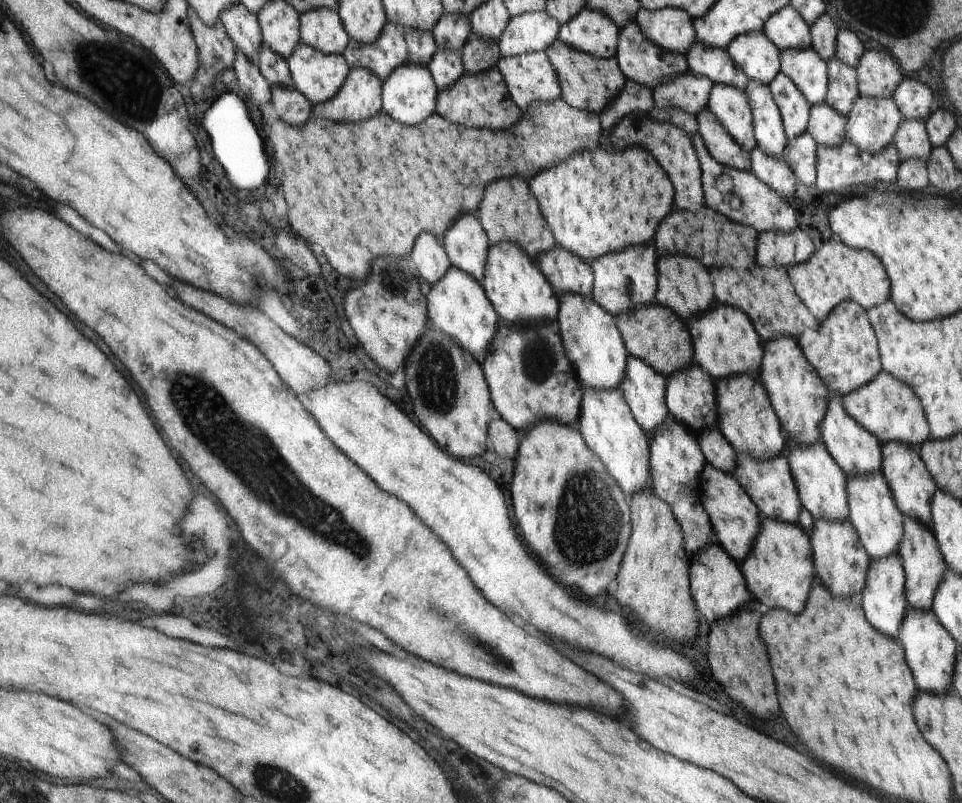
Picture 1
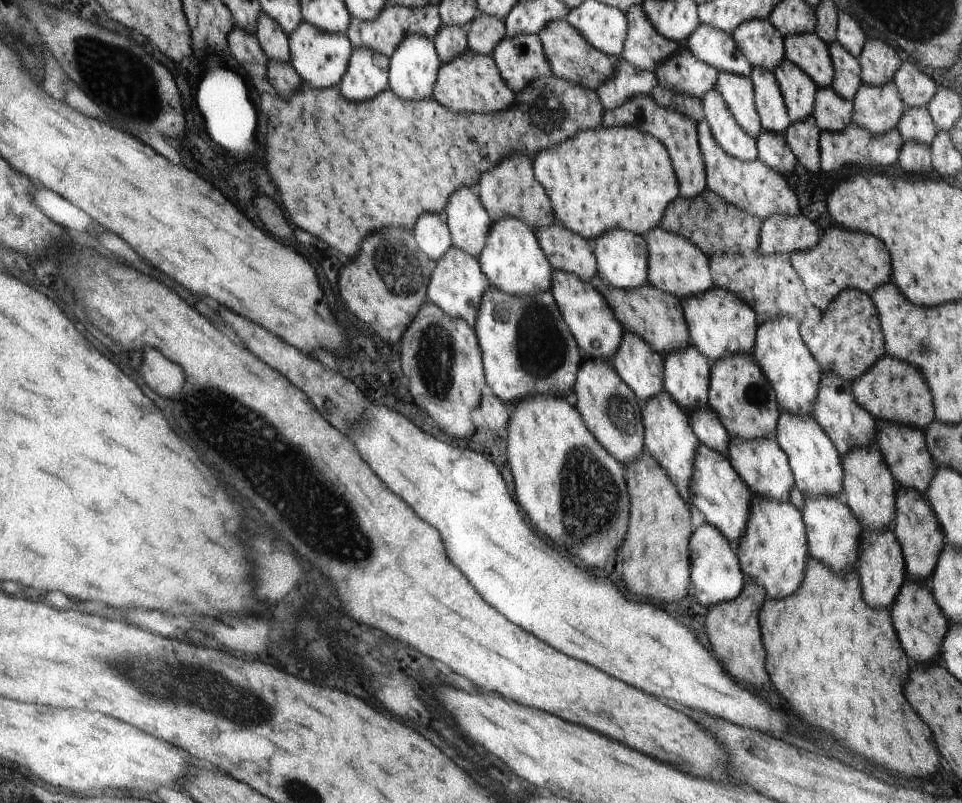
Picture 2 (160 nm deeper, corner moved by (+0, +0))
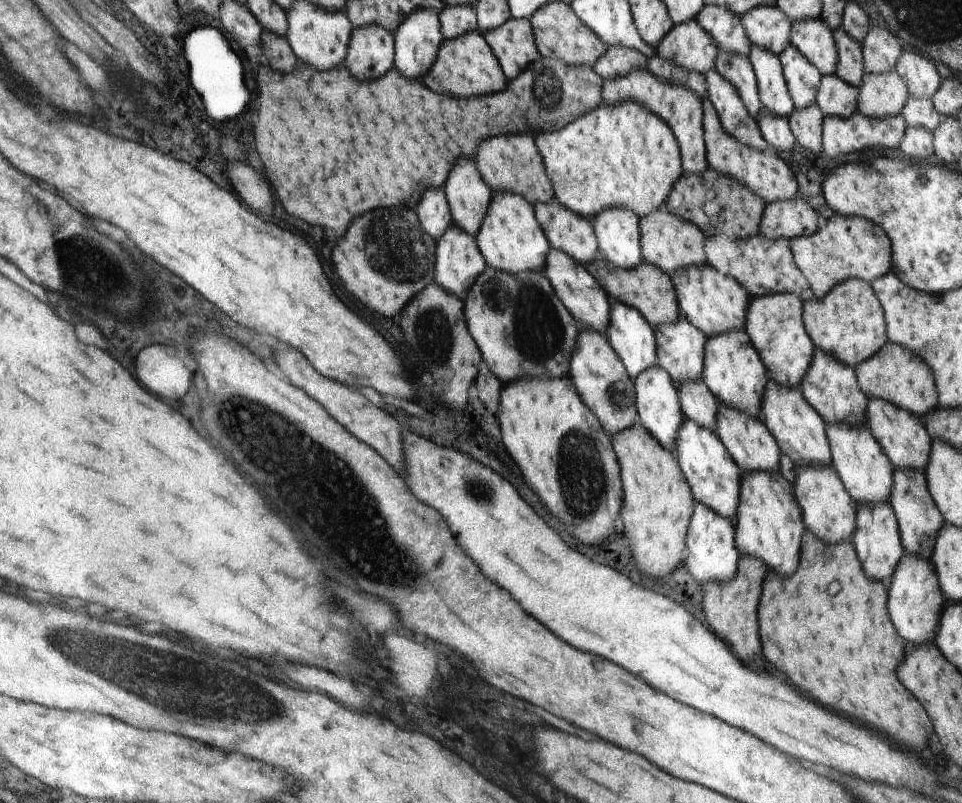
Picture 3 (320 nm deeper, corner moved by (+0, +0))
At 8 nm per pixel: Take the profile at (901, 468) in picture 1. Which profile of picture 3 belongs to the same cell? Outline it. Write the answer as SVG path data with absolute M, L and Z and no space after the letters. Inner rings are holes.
M870 397L865 422L883 446L895 469L909 468L924 471L929 462L929 454L932 452L932 438L922 416L886 402L883 398Z

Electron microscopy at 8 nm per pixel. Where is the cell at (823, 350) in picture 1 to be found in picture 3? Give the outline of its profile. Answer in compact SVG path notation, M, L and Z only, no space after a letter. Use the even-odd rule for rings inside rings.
M858 278L840 282L822 300L806 300L804 323L817 349L854 369L889 341L882 306L870 284Z

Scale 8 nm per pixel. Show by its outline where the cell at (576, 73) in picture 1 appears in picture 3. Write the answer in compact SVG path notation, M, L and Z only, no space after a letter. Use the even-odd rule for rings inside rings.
M550 1L529 20L536 35L537 49L540 56L560 59L569 65L590 65L606 52L609 46L578 16L568 3Z

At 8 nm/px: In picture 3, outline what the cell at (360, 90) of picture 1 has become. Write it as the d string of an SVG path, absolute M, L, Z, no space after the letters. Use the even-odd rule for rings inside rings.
M376 23L353 29L346 58L344 64L362 80L377 79L395 66L396 36Z

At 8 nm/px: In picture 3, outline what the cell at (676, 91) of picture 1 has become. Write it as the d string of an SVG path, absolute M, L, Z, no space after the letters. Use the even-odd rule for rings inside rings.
M696 18L673 26L657 44L656 50L674 64L705 76L708 70L715 68L718 48L712 36L698 26Z

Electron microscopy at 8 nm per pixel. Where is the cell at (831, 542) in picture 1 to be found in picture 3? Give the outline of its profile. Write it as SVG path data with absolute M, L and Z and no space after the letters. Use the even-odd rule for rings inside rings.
M794 464L794 470L794 490L804 511L807 528L825 543L836 544L836 542L851 539L857 526L858 502L851 497L832 464L798 466Z

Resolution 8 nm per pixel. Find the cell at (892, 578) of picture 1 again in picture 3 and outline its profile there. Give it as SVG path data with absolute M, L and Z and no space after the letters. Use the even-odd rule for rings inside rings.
M879 502L869 505L858 505L857 526L850 541L858 548L858 558L862 558L862 566L866 566L866 574L888 582L888 578L897 570L898 562L904 556L903 542L900 542L901 532L898 532L897 515L890 503Z

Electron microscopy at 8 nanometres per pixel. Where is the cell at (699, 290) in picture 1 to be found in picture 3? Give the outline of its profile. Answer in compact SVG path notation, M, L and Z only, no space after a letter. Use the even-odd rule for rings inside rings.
M662 204L660 209L653 210L640 219L641 253L646 262L660 267L668 274L674 274L676 270L690 266L702 266L708 262L708 253L705 250L708 239L705 234L702 234L702 230L692 222L686 222L670 214L666 204Z

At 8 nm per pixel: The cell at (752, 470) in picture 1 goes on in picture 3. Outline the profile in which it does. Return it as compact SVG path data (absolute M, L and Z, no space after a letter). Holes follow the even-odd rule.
M720 404L715 422L714 430L725 443L729 453L738 462L742 471L766 471L780 473L780 449L779 443L773 437L772 432L768 432L769 427L765 425L760 417L747 415L744 411L736 407L729 407Z

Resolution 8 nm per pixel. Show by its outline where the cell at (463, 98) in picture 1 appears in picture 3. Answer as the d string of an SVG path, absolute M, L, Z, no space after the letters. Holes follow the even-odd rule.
M478 30L445 39L438 49L437 60L420 80L437 93L464 98L497 93L508 84L501 63Z

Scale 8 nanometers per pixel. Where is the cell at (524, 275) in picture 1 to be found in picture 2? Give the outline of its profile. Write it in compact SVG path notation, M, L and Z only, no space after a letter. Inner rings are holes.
M498 218L492 223L490 232L486 236L486 246L479 256L481 268L489 278L490 286L498 288L510 296L524 296L524 294L542 294L550 290L552 283L552 267L548 264L542 248L538 246L537 236L526 222L518 218Z

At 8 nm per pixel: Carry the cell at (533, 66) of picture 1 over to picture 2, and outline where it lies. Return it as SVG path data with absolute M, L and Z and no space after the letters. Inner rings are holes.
M535 34L504 37L502 42L498 42L492 58L510 90L515 92L526 90L534 78L552 76L552 67L546 58L541 39Z

